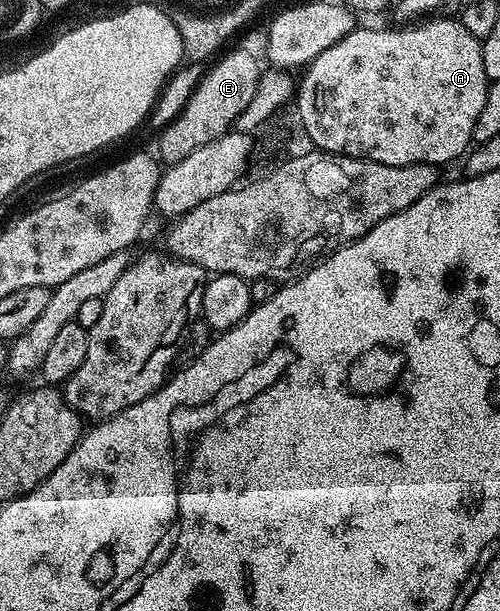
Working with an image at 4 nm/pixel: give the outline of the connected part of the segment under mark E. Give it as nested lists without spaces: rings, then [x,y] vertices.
[[[234,49],[227,57],[221,57],[213,62],[215,65],[211,69],[207,68],[203,72],[201,81],[184,108],[179,111],[178,117],[157,134],[163,162],[166,160],[166,163],[173,163],[184,159],[184,155],[192,155],[196,147],[216,139],[222,133],[231,132],[240,111],[252,103],[252,95],[260,76],[257,59],[246,49]]]

